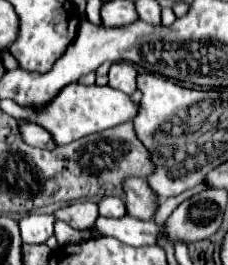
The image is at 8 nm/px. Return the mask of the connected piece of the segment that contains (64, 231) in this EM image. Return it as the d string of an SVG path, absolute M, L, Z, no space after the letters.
M57 220L57 222L55 222L55 238L57 238L57 242L59 242L61 246L65 246L65 244L77 244L77 242L87 240L87 238L89 238L89 232L75 230L75 228L71 228L69 224Z

